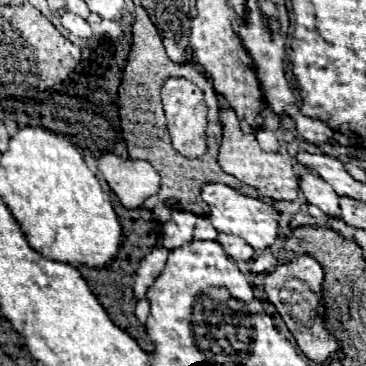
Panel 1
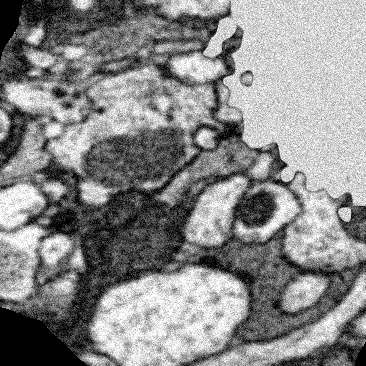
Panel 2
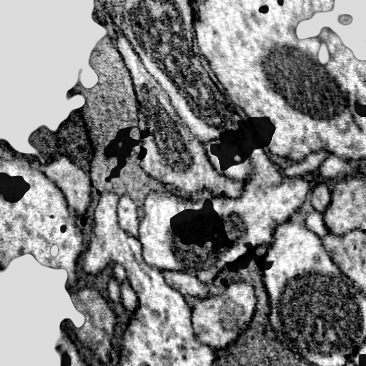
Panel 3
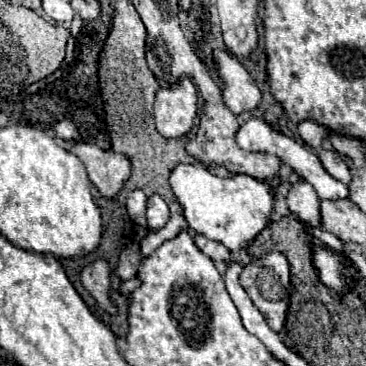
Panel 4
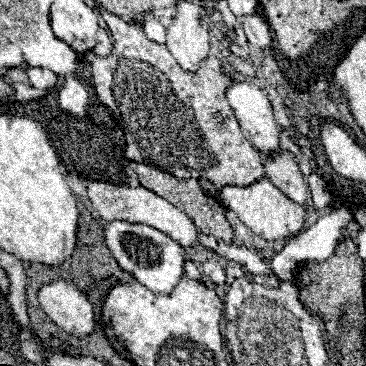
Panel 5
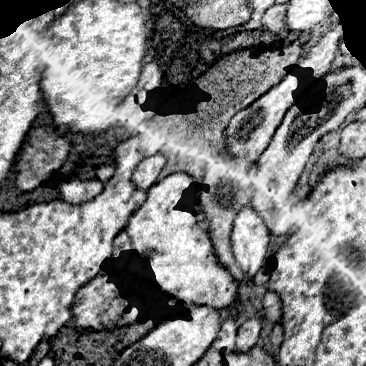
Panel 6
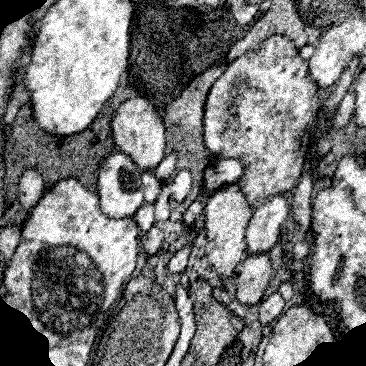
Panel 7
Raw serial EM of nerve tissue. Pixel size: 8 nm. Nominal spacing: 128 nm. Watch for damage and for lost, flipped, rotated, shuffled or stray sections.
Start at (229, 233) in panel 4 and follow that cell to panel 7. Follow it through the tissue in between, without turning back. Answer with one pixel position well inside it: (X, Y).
(145, 219)

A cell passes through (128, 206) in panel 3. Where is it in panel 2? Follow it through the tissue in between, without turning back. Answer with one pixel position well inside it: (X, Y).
(267, 207)

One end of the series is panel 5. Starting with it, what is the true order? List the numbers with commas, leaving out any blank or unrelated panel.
5, 2, 7, 1, 4, 6, 3

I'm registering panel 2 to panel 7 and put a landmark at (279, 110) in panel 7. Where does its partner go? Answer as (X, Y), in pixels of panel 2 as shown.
(113, 112)

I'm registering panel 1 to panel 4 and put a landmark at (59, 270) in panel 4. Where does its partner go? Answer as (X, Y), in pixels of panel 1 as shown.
(85, 279)

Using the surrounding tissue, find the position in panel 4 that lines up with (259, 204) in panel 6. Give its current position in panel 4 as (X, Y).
(227, 109)

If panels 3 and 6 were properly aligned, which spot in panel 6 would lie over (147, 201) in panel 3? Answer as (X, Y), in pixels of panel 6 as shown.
(180, 172)

